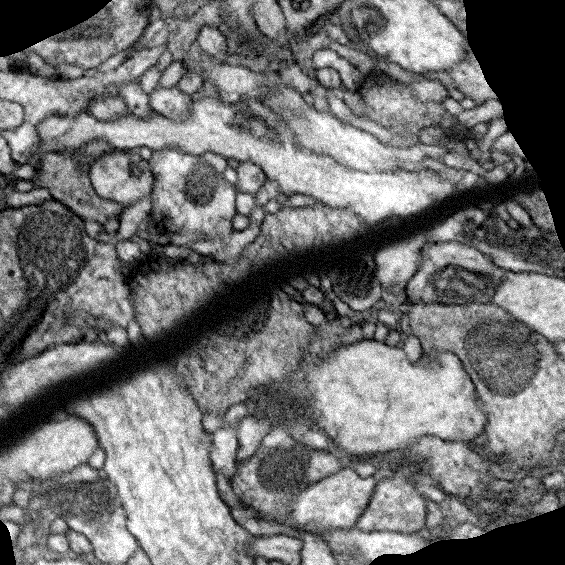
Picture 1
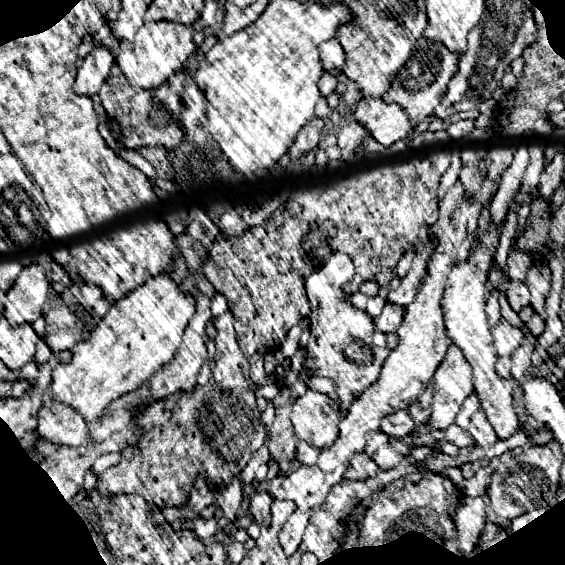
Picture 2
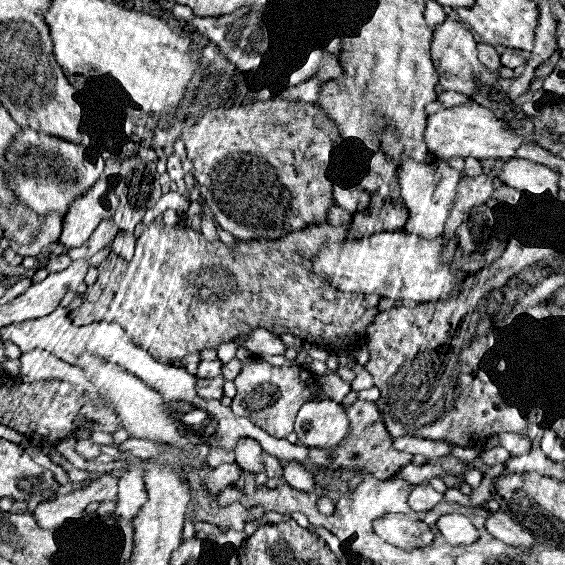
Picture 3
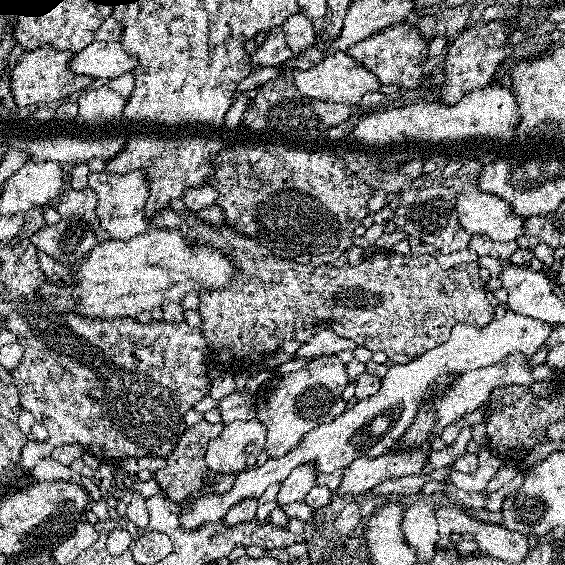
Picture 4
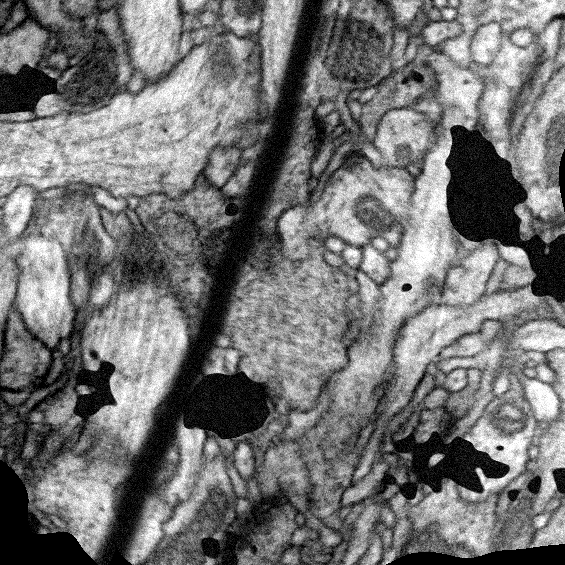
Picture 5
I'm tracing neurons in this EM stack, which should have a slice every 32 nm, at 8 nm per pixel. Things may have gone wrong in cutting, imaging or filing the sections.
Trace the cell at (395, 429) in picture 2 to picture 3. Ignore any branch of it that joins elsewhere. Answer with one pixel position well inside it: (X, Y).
(248, 451)

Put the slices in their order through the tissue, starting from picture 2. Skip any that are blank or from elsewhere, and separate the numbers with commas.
2, 5, 1, 4, 3

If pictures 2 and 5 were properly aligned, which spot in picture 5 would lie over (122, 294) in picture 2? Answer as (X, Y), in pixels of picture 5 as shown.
(257, 49)

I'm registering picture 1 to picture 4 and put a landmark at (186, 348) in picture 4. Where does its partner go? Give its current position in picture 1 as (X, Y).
(115, 300)

